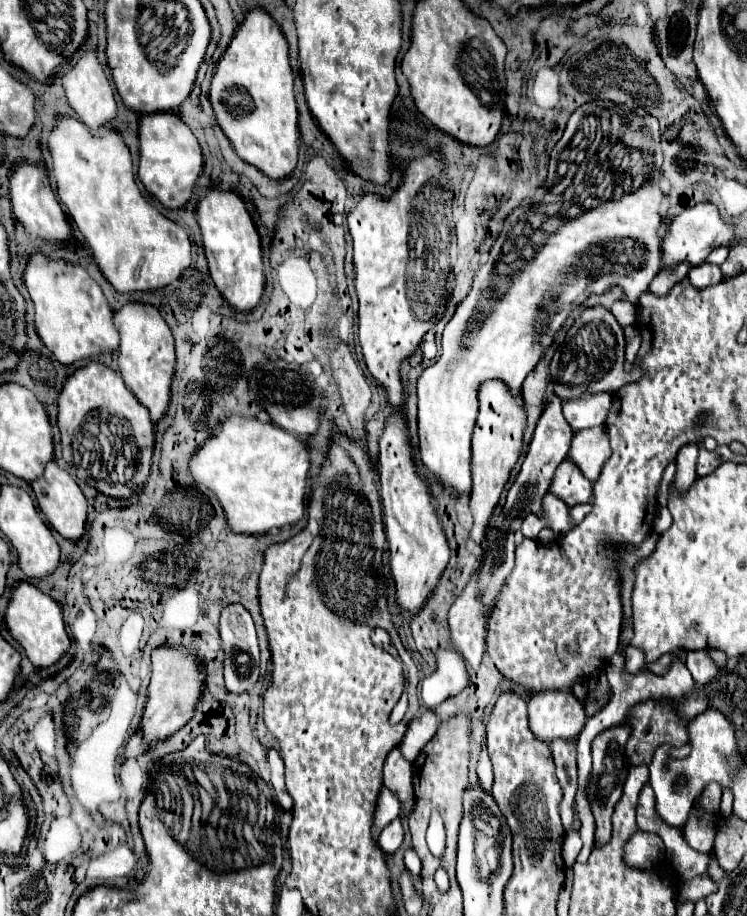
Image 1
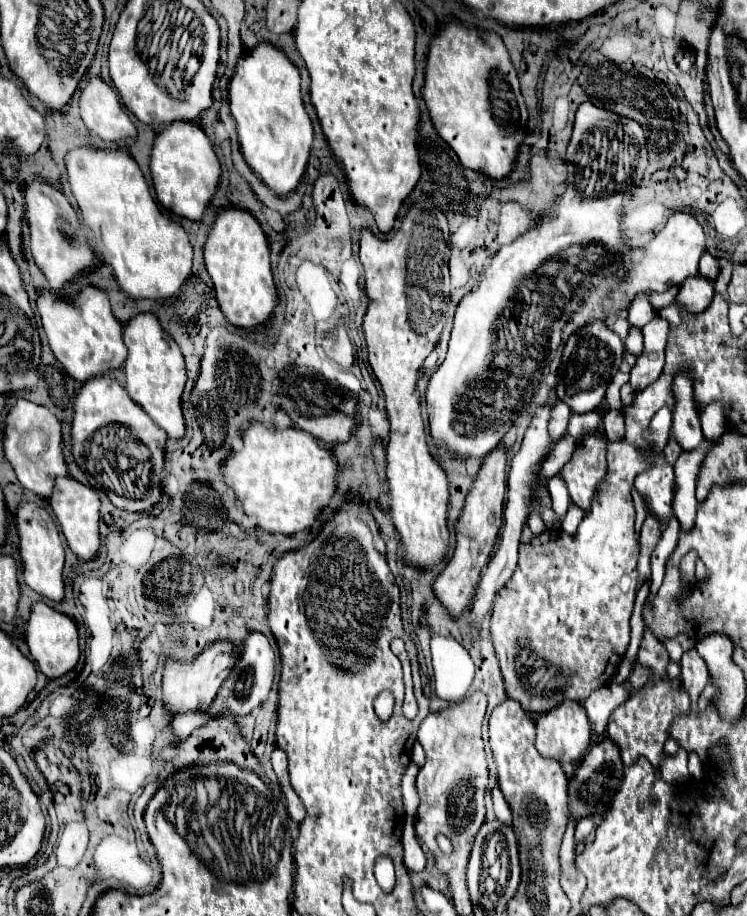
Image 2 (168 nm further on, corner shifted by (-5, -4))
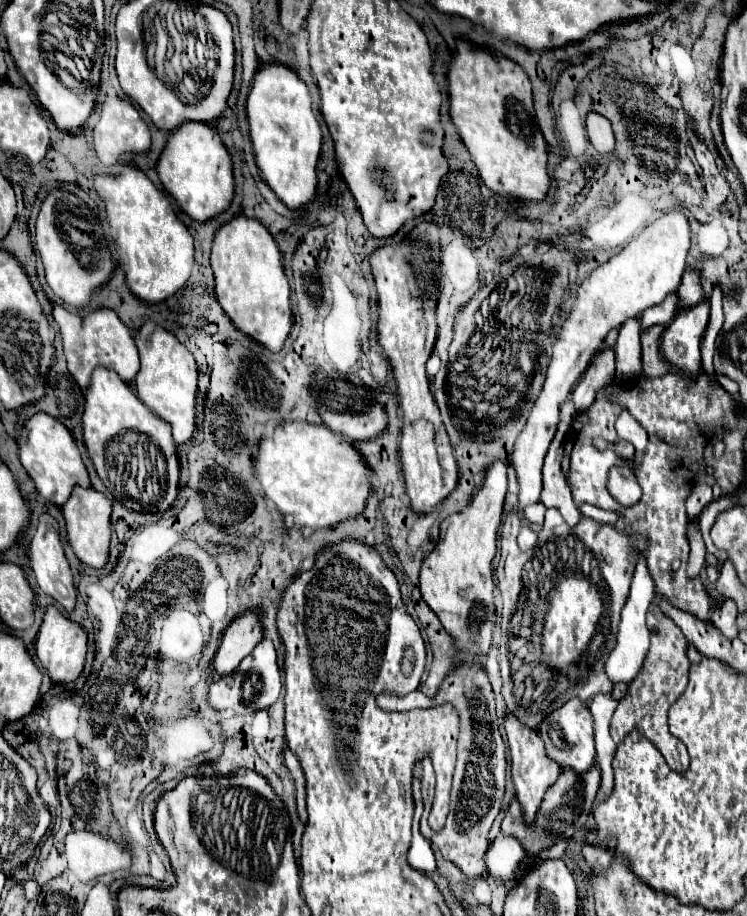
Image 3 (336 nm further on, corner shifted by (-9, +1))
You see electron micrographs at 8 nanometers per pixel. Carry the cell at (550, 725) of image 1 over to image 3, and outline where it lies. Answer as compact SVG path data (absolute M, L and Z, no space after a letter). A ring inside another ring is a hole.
M570 699L566 705L552 711L538 727L538 733L546 743L548 757L560 763L562 767L570 767L576 773L584 773L596 763L594 761L594 719L590 715L590 709L580 699Z

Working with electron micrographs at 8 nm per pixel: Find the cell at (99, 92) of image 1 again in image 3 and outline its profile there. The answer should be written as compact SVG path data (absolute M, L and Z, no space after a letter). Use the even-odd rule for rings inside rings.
M106 95L104 101L100 103L100 121L94 127L94 145L100 161L104 165L112 165L118 155L134 151L134 153L144 153L150 149L150 131L146 121L140 117L136 107L130 101L120 99L118 95Z

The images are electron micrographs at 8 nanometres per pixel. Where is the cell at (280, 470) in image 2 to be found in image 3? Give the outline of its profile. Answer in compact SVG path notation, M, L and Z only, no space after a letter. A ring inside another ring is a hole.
M296 421L282 423L270 437L262 437L258 453L254 457L254 475L262 485L266 499L274 503L282 515L292 515L298 527L310 529L328 529L338 521L362 513L372 489L368 479L368 467L354 443L348 443L344 435L338 435L324 425Z

